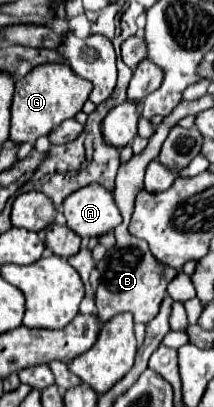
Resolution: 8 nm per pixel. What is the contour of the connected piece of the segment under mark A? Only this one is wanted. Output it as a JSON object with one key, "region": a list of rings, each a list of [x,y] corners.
{"region":[[[99,183],[81,187],[63,201],[67,227],[79,237],[101,237],[121,223],[121,213],[113,195]]]}

